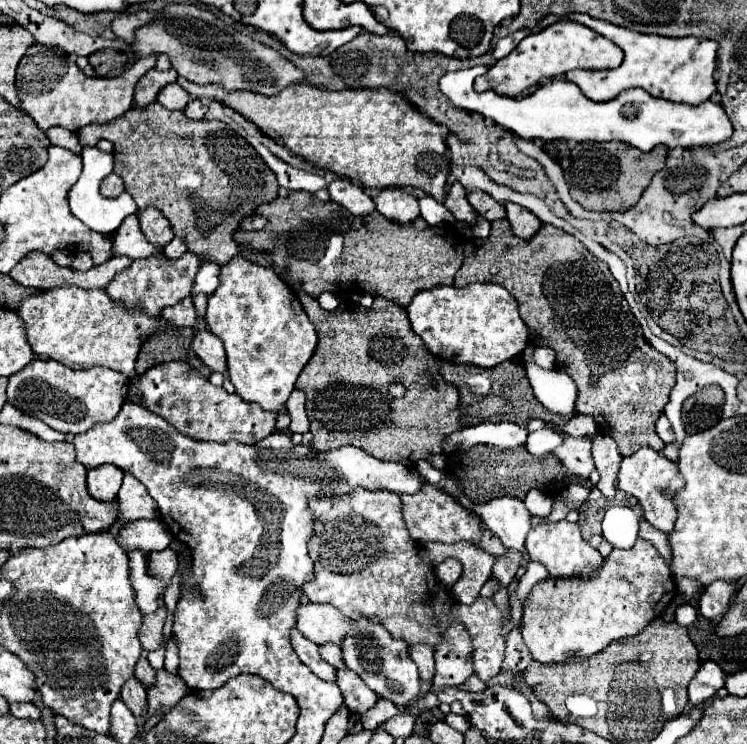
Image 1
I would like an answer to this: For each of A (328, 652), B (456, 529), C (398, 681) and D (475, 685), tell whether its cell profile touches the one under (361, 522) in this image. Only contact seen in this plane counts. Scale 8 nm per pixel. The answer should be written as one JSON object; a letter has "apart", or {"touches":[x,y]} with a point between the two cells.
{"A":"apart","B":{"touches":[406,524]},"C":{"touches":[385,628]},"D":{"touches":[479,677]}}

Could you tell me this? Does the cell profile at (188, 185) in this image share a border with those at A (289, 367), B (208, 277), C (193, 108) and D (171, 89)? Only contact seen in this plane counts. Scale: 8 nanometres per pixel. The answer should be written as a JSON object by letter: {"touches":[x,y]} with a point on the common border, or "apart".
{"A":{"touches":[231,259]},"B":{"touches":[212,261]},"C":{"touches":[190,118]},"D":{"touches":[166,108]}}

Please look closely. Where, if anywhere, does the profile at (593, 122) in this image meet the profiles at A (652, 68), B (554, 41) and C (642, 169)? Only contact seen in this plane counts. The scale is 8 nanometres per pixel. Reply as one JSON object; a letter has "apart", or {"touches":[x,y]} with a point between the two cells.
{"A":{"touches":[629,89]},"B":{"touches":[495,92]},"C":{"touches":[624,143]}}

